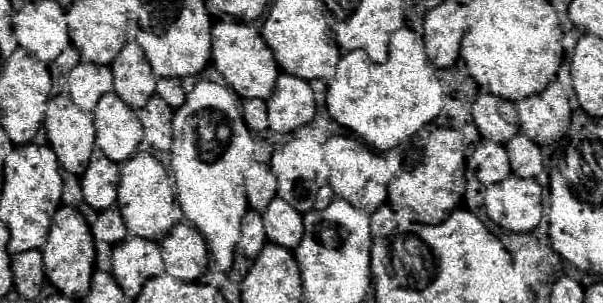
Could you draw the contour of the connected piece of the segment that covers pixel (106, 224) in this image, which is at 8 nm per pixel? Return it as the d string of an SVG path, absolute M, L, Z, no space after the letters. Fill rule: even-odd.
M110 208L110 210L100 212L96 222L92 224L92 234L98 242L108 242L108 244L124 238L126 236L126 226L124 226L118 210Z

